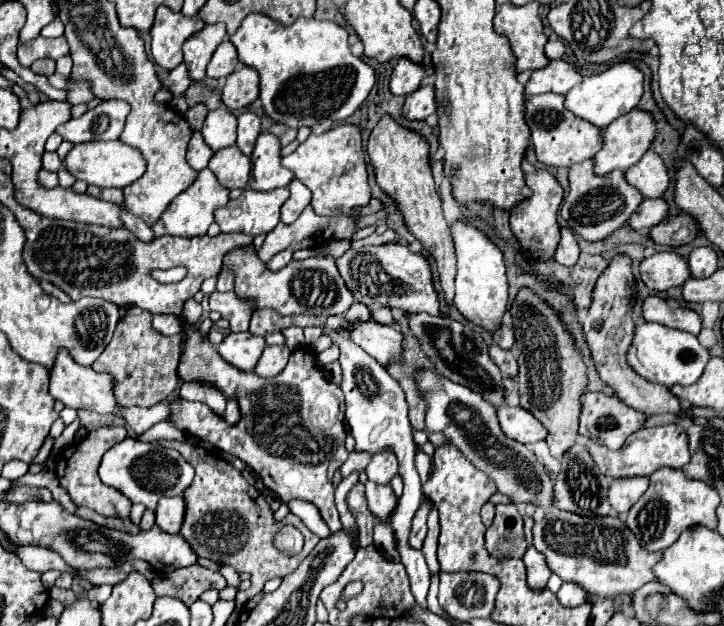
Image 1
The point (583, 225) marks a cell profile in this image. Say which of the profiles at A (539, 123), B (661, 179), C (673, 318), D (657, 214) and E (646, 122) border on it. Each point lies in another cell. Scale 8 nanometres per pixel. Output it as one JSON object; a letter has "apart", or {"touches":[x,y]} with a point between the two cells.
{"A":{"touches":[581,161]},"B":{"touches":[632,186]},"C":"apart","D":{"touches":[635,211]},"E":{"touches":[604,174]}}

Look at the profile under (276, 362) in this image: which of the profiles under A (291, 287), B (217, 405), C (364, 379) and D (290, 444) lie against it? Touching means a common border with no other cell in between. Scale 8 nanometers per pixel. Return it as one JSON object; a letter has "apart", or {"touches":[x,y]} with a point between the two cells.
{"A":"apart","B":"apart","C":"apart","D":{"touches":[276,374]}}

